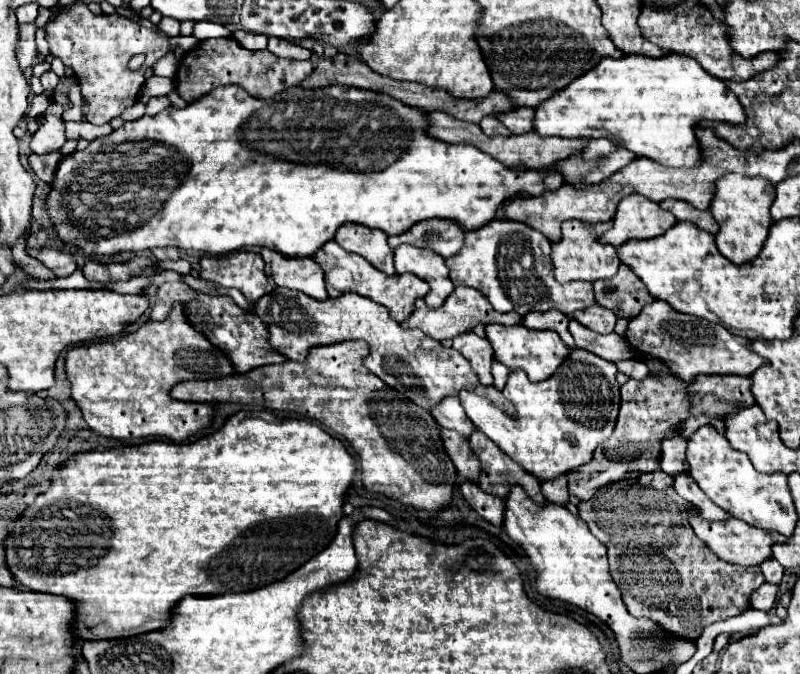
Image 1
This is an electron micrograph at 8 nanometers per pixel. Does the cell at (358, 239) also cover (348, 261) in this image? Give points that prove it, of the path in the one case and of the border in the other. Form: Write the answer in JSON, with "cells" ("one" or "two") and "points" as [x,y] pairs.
{"cells":"two","points":[[334,239],[344,250],[363,256],[372,266],[379,268],[382,272],[386,272],[389,275],[397,273]]}

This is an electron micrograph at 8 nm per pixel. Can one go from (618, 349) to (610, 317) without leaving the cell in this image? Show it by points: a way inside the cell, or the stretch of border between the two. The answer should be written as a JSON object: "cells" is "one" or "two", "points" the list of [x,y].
{"cells":"two","points":[[571,316],[574,320],[578,320],[580,324],[586,326],[586,328],[590,328],[591,331],[599,332],[600,334],[609,334],[614,331]]}

